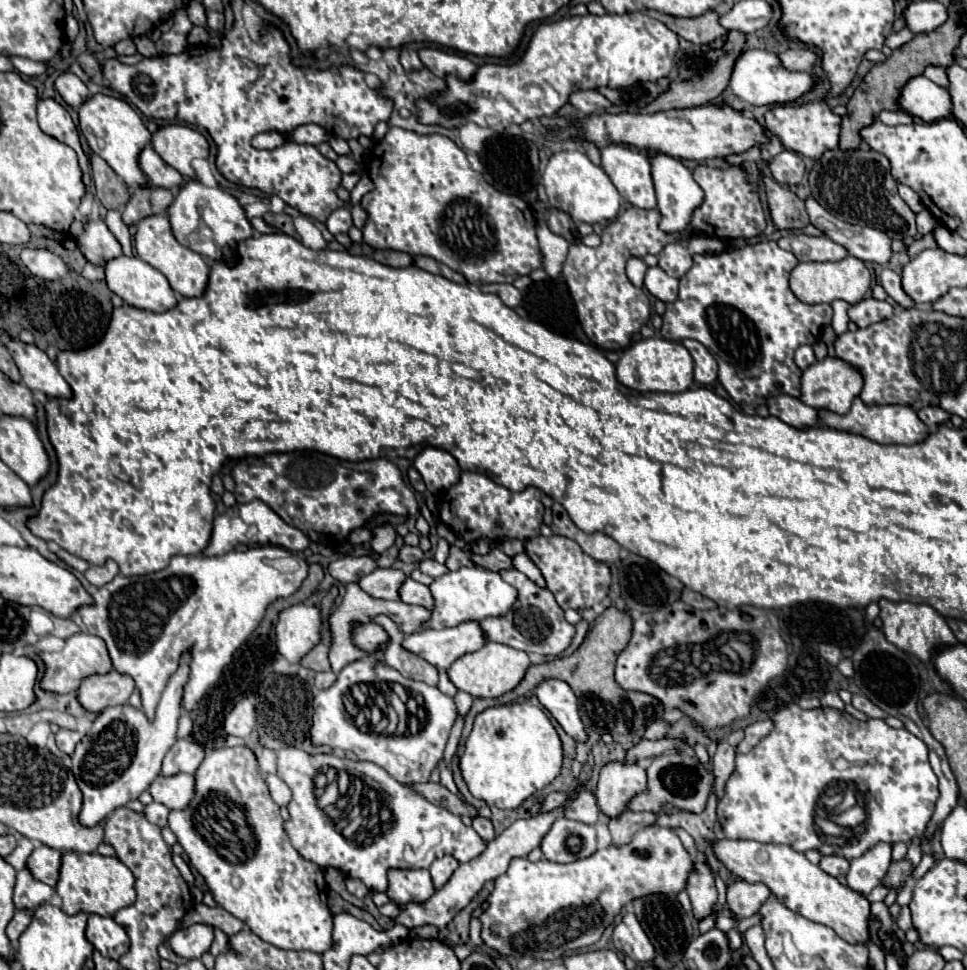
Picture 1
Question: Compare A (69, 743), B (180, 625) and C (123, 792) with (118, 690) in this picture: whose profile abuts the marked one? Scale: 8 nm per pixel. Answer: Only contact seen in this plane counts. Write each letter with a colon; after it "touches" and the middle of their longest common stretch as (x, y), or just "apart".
A: apart
B: touches (127, 675)
C: touches (111, 706)

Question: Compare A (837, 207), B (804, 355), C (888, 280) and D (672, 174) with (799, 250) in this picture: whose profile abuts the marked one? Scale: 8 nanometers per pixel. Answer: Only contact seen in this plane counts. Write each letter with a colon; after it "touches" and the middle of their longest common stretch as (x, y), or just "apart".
A: apart
B: apart
C: apart
D: apart

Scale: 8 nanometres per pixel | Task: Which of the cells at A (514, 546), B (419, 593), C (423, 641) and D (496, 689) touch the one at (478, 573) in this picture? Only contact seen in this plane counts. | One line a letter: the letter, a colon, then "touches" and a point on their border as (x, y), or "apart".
A: apart
B: touches (433, 598)
C: touches (451, 626)
D: apart

